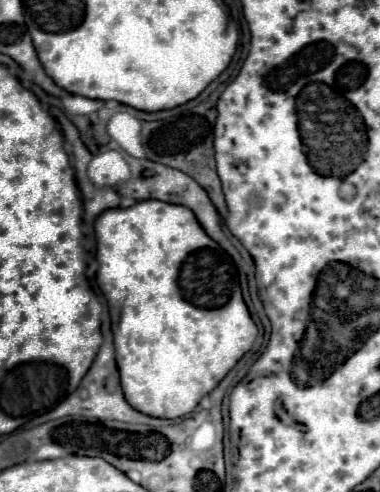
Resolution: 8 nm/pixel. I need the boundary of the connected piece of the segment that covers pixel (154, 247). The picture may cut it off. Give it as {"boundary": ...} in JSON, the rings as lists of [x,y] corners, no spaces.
{"boundary":[[[143,200],[137,202],[131,208],[113,208],[101,214],[95,222],[95,232],[97,232],[97,260],[99,260],[99,270],[97,270],[97,284],[101,292],[105,294],[106,301],[109,302],[111,310],[111,330],[115,336],[115,358],[117,358],[117,368],[121,374],[121,386],[125,392],[127,402],[135,408],[141,410],[143,414],[155,416],[155,418],[181,418],[189,412],[193,412],[199,404],[199,400],[209,394],[223,378],[225,374],[241,360],[245,352],[251,350],[255,338],[257,338],[257,326],[249,316],[249,310],[243,302],[239,280],[237,280],[237,270],[235,266],[225,266],[225,252],[221,252],[221,246],[213,242],[205,230],[201,230],[201,224],[193,218],[191,210],[185,210],[185,206],[175,206],[159,200]]]}

